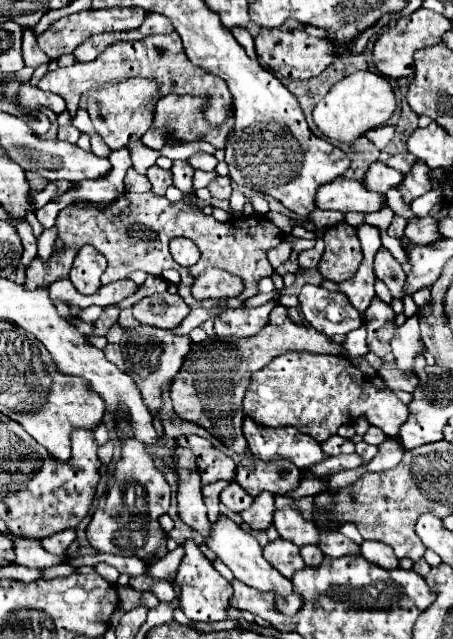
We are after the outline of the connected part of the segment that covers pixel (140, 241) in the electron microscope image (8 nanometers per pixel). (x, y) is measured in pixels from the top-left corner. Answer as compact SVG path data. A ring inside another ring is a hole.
M125 192L105 208L77 208L75 204L69 204L59 212L55 230L57 240L63 242L63 248L53 248L51 256L45 262L37 256L27 266L27 280L23 282L23 288L45 288L55 280L69 278L69 270L79 248L87 244L107 258L107 270L101 276L101 284L123 280L135 270L161 276L161 272L167 268L179 270L179 264L171 260L169 242L173 238L189 238L201 252L197 268L193 268L193 280L197 272L203 272L207 268L223 268L235 272L243 280L243 294L235 298L235 306L239 306L245 298L257 294L257 282L263 276L273 274L273 268L267 260L267 250L281 244L281 230L273 226L267 218L251 216L221 224L213 216L203 214L199 206L189 204L189 194L185 194L181 202L169 202L165 196L157 196L153 192Z

